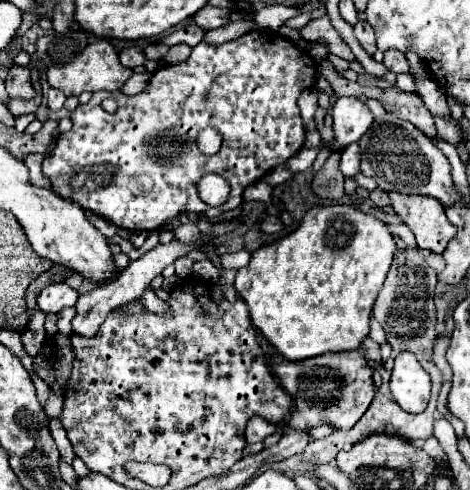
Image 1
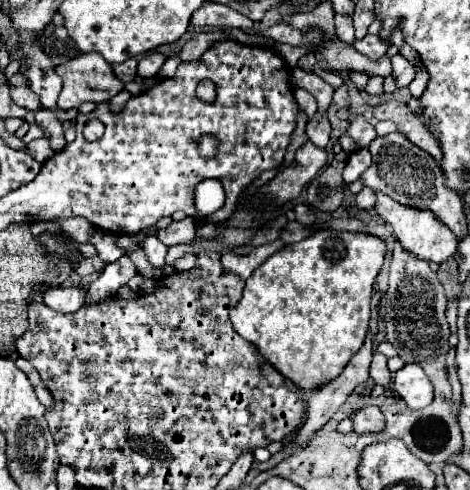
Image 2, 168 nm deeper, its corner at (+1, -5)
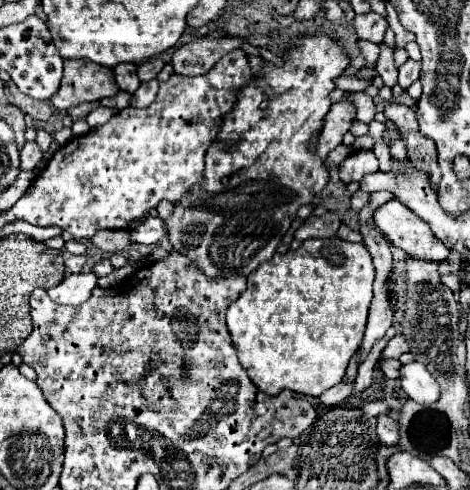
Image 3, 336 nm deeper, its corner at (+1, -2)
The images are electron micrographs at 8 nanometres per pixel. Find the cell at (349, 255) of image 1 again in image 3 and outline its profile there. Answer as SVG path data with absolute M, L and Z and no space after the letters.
M339 237L309 239L297 251L273 255L247 277L247 289L227 309L227 327L237 349L237 357L251 381L267 395L281 389L319 397L323 391L341 383L349 359L361 345L369 303L373 299L375 267L363 243L349 243Z

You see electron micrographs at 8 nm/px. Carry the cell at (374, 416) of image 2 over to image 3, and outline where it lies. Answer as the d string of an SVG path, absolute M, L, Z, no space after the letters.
M389 415L377 417L377 433L379 433L379 439L383 445L395 447L399 443L399 425Z

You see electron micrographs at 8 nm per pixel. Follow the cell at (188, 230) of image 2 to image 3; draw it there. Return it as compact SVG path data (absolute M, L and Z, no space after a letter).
M147 215L143 221L129 229L129 241L137 245L157 245L167 235L165 225L159 217Z

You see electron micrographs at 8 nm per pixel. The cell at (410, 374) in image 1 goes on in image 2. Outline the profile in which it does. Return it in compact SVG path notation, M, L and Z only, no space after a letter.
M405 364L401 370L397 370L393 390L413 410L427 408L433 402L433 386L419 364Z

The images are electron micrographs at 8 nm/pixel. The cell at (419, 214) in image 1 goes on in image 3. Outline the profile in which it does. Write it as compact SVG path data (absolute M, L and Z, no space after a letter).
M397 199L381 205L373 215L373 223L391 241L391 245L403 249L415 259L439 263L449 257L449 249L433 235L429 225Z

